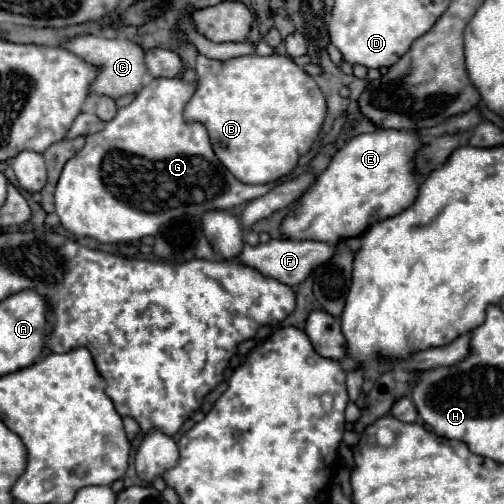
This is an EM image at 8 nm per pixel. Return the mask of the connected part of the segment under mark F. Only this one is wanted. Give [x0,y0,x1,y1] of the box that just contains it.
[234,240,334,286]

